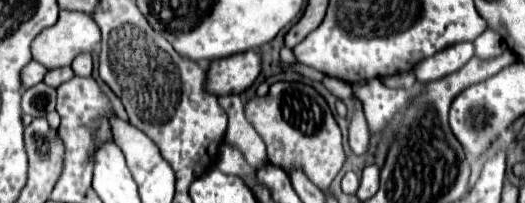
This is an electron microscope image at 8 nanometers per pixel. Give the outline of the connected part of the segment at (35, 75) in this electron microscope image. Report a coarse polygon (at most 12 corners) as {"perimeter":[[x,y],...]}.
{"perimeter":[[37,62],[21,70],[21,86],[31,88],[43,80],[45,66]]}

